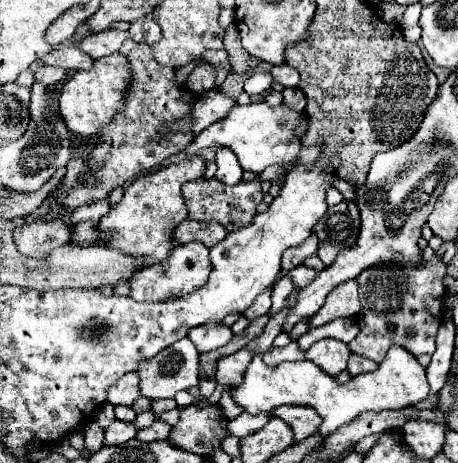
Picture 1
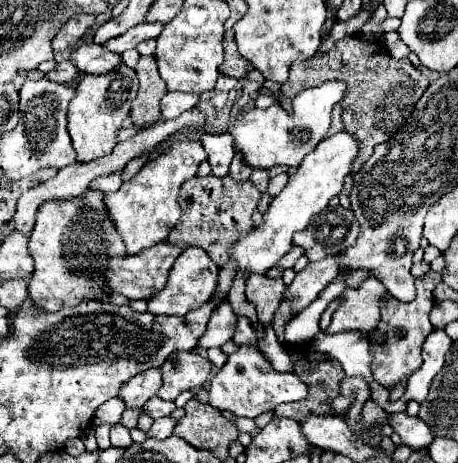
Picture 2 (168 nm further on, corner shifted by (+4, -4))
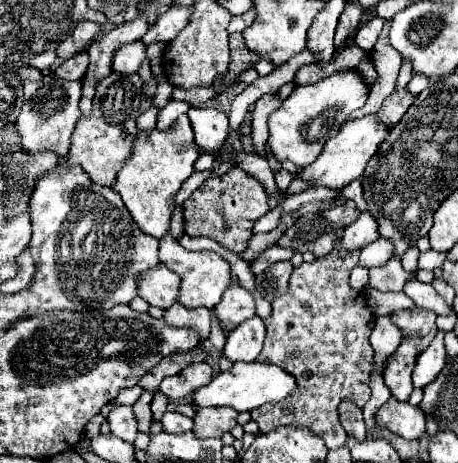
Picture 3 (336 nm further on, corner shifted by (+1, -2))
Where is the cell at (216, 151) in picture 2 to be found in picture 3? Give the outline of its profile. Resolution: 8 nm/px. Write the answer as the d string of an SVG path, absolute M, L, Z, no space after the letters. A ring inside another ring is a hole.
M191 108L187 116L191 120L199 148L205 152L219 152L229 134L227 116L215 108Z

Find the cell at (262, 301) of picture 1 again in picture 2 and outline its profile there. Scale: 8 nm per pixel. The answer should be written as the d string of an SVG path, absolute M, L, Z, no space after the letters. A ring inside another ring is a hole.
M240 316L238 318L238 326L236 326L236 334L234 334L234 344L236 346L256 346L258 336L256 336L256 328L250 322L250 318Z

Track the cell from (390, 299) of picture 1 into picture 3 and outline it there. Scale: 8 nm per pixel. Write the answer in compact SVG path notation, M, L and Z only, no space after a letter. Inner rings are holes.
M411 308L411 310L403 310L403 312L395 312L389 316L391 322L403 332L403 342L401 346L397 348L397 352L387 360L387 366L385 366L385 384L387 388L391 390L391 394L397 398L397 400L409 400L411 392L413 392L413 384L411 384L411 374L413 374L413 368L415 368L415 362L419 358L419 354L431 344L431 340L435 338L437 334L437 326L435 326L435 318L437 314L433 310L423 310L423 308Z

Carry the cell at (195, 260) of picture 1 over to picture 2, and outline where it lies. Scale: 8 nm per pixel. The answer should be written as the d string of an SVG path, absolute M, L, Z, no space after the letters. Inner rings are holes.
M186 248L170 269L166 288L156 292L156 296L148 300L148 312L164 316L184 316L190 310L200 308L214 296L216 282L218 282L218 266L210 260L210 256L202 248Z

